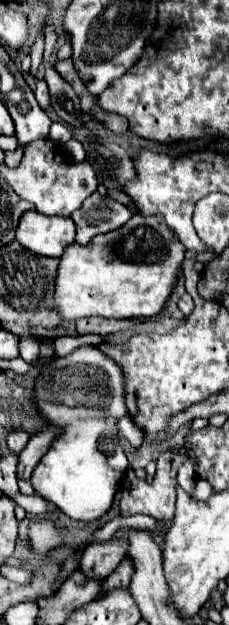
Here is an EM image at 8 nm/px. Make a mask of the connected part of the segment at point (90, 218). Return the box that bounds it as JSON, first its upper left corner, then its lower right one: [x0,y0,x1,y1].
[72,192,132,244]

